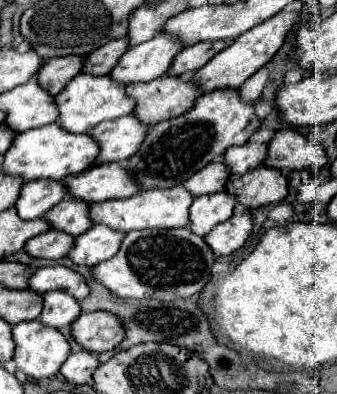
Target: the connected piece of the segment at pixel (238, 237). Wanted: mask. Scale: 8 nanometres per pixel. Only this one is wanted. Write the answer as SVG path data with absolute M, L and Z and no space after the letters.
M249 211L235 213L229 221L217 225L209 235L205 235L205 241L211 245L217 257L231 255L247 241L247 237L251 235L251 229L253 229L251 213Z

